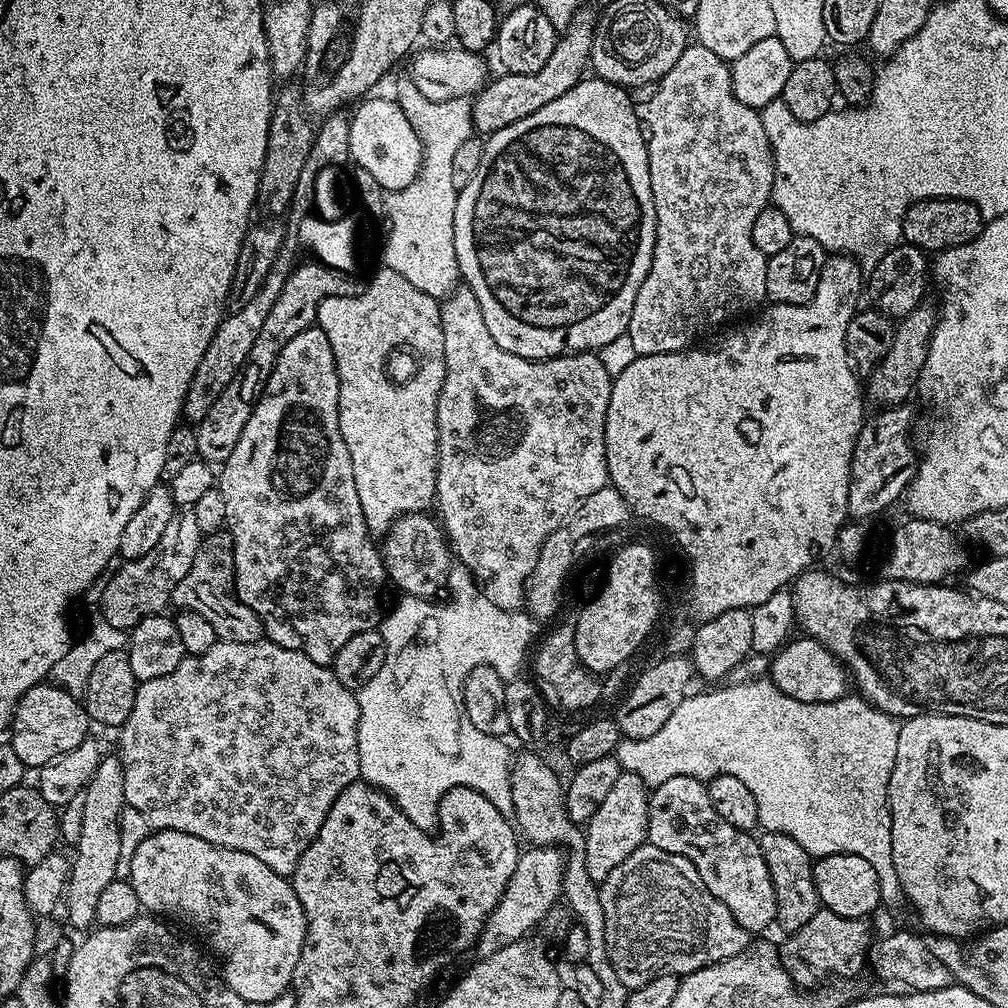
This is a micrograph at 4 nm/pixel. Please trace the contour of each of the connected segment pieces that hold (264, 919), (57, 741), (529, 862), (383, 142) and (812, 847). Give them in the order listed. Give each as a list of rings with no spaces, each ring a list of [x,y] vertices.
[[[165,828],[149,831],[147,838],[138,846],[138,850],[134,850],[132,859],[127,861],[126,872],[127,868],[126,879],[134,886],[134,894],[138,894],[141,909],[145,913],[155,914],[160,918],[173,916],[176,920],[185,920],[186,923],[193,924],[197,934],[204,936],[205,942],[220,955],[220,960],[224,963],[223,983],[227,984],[230,990],[234,990],[234,994],[238,994],[238,998],[242,998],[245,1004],[270,1002],[271,999],[285,995],[292,988],[292,975],[298,966],[298,958],[302,954],[302,946],[306,938],[306,918],[302,910],[302,902],[298,902],[298,894],[294,894],[289,877],[279,876],[277,872],[270,870],[270,866],[266,866],[266,862],[258,862],[254,854],[246,854],[242,850],[219,848],[202,838],[194,838],[190,834],[182,834],[178,830],[166,830]]]
[[[41,682],[26,690],[16,703],[16,711],[10,721],[10,743],[14,754],[22,758],[25,769],[39,770],[55,756],[74,750],[82,741],[89,739],[90,721],[83,703],[55,682]]]
[[[532,846],[521,851],[518,866],[514,866],[514,874],[510,874],[510,882],[506,882],[506,890],[488,915],[484,929],[480,931],[478,941],[479,955],[489,956],[502,946],[510,946],[516,940],[523,940],[535,924],[540,923],[548,911],[561,899],[564,890],[565,853],[556,846]]]
[[[381,98],[373,104],[364,104],[368,102],[360,102],[355,105],[356,113],[351,113],[349,126],[350,130],[350,148],[351,163],[356,168],[366,170],[366,174],[370,174],[370,178],[374,178],[374,182],[381,189],[388,192],[397,192],[406,186],[410,186],[410,182],[414,182],[414,178],[420,173],[420,159],[423,156],[423,149],[420,147],[420,139],[414,130],[414,126],[410,126],[410,122],[406,118],[406,114],[402,111],[393,100]]]
[[[768,678],[741,684],[728,682],[713,688],[713,692],[685,695],[658,734],[641,740],[621,739],[614,753],[621,769],[638,774],[649,789],[670,782],[675,776],[692,776],[707,782],[713,776],[730,774],[750,786],[750,794],[758,802],[759,827],[763,831],[790,834],[814,858],[830,854],[858,854],[858,858],[866,858],[878,874],[883,907],[905,907],[902,882],[898,882],[898,870],[894,870],[892,812],[888,809],[888,787],[894,758],[898,758],[901,721],[878,710],[859,694],[846,695],[833,704],[798,702],[782,694]]]

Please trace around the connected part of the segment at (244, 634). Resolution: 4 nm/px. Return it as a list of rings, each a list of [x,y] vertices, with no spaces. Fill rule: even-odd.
[[[227,530],[207,533],[194,554],[194,566],[190,566],[186,578],[178,582],[174,593],[175,603],[197,612],[217,633],[219,639],[230,642],[254,642],[264,636],[260,620],[239,598],[236,597],[236,579],[232,573],[234,566],[234,542]]]

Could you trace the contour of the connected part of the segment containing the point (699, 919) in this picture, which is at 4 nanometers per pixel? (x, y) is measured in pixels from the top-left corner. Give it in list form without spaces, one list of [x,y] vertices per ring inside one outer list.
[[[645,842],[638,850],[634,850],[634,854],[630,854],[630,858],[626,858],[626,862],[622,862],[622,866],[610,870],[610,874],[599,885],[599,889],[602,914],[606,914],[606,954],[610,958],[610,966],[614,966],[614,974],[618,974],[618,978],[622,978],[622,982],[630,990],[646,986],[646,982],[650,982],[656,976],[661,976],[663,972],[687,974],[699,968],[734,958],[748,949],[750,933],[742,926],[738,926],[734,914],[730,914],[730,910],[726,910],[726,906],[722,906],[722,902],[718,902],[718,898],[714,898],[714,894],[710,894],[710,890],[706,890],[702,878],[698,878],[698,870],[694,870],[691,862],[678,854],[666,854],[666,850],[658,850],[658,846]]]

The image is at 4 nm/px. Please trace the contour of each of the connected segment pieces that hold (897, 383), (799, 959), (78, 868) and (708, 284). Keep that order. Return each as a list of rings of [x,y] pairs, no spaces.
[[[921,302],[914,310],[910,310],[908,316],[903,317],[895,325],[896,337],[892,339],[890,350],[882,362],[866,376],[866,396],[878,404],[876,406],[903,405],[908,399],[907,396],[917,391],[920,383],[920,375],[926,362],[928,353],[928,343],[932,337],[932,332],[936,328],[936,318],[938,308],[935,303]]]
[[[822,906],[816,911],[814,918],[806,922],[806,926],[791,933],[787,937],[788,941],[779,945],[780,960],[793,982],[804,990],[819,985],[819,980],[823,976],[848,978],[851,972],[856,972],[860,968],[856,959],[859,956],[861,959],[872,946],[874,933],[868,923],[867,919],[842,918],[842,914],[834,914],[834,910]]]
[[[101,755],[94,778],[83,791],[86,802],[82,809],[82,834],[74,846],[76,856],[71,857],[72,874],[68,877],[68,887],[62,897],[62,908],[68,911],[68,920],[76,928],[88,930],[96,924],[96,910],[102,890],[117,879],[122,868],[122,830],[120,819],[126,807],[126,774],[119,755]]]
[[[699,42],[689,43],[684,49],[682,58],[678,58],[678,62],[674,62],[674,66],[670,66],[670,70],[658,81],[656,93],[647,104],[642,119],[650,124],[652,133],[648,141],[648,165],[650,166],[650,190],[654,198],[654,214],[656,215],[656,237],[650,270],[642,286],[638,286],[638,298],[634,298],[634,310],[630,310],[630,326],[626,334],[630,342],[634,342],[637,356],[649,356],[667,352],[683,352],[685,348],[693,347],[699,341],[696,339],[707,328],[716,328],[719,324],[724,324],[727,320],[732,320],[735,316],[750,311],[751,308],[759,309],[768,300],[766,294],[768,257],[762,254],[762,250],[758,250],[758,246],[754,246],[754,222],[758,214],[762,214],[762,210],[769,207],[776,177],[776,166],[759,111],[746,106],[746,102],[738,102],[738,98],[734,98],[731,67],[722,58],[718,58],[718,54],[706,50],[706,46],[702,46]]]

